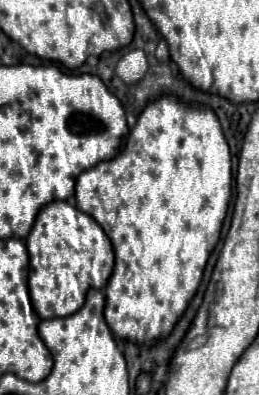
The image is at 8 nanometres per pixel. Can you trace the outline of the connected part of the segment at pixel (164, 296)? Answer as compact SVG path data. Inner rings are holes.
M171 93L161 95L161 97L157 97L157 99L153 99L153 101L149 101L145 105L141 115L137 117L135 127L129 131L125 149L117 157L113 157L109 161L101 161L93 169L87 169L85 173L81 173L81 177L77 177L75 205L83 213L91 215L105 229L105 233L111 239L113 249L115 249L115 267L113 267L113 273L111 273L109 283L105 287L105 321L107 321L109 329L117 337L129 339L129 341L135 341L135 343L143 343L143 345L151 345L153 341L163 339L163 337L167 337L171 333L173 325L185 313L189 301L193 299L193 295L195 295L195 291L199 287L199 281L203 277L205 263L207 263L213 247L219 241L219 233L221 233L225 213L227 213L229 197L231 197L231 153L229 153L229 145L227 145L227 139L225 139L225 135L221 131L217 115L213 113L213 109L209 109L205 105L185 103L185 101L181 101L179 97L175 97Z

